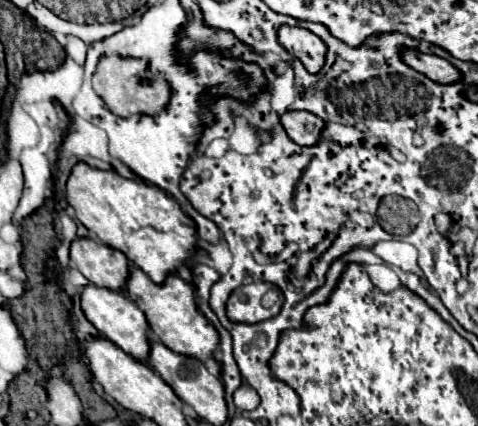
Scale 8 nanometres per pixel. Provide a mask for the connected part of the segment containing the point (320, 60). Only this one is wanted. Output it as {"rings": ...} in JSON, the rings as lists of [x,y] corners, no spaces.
{"rings":[[[285,26],[285,28],[281,28],[281,32],[279,32],[279,42],[281,42],[295,58],[299,58],[311,74],[317,74],[317,72],[325,66],[327,46],[325,46],[325,42],[323,42],[319,36],[315,36],[313,32],[303,30],[303,28]]]}

